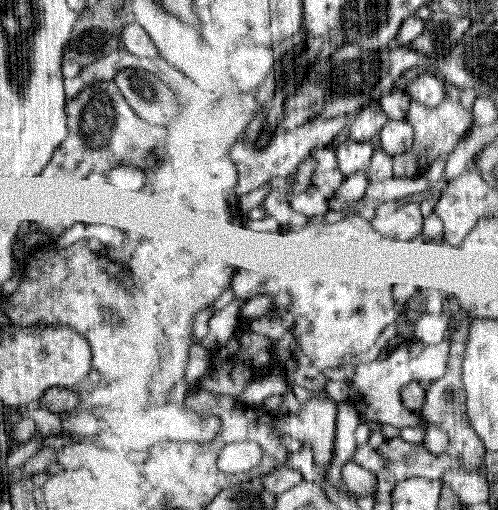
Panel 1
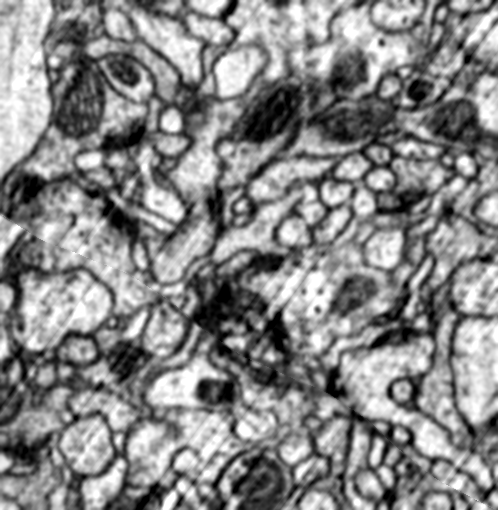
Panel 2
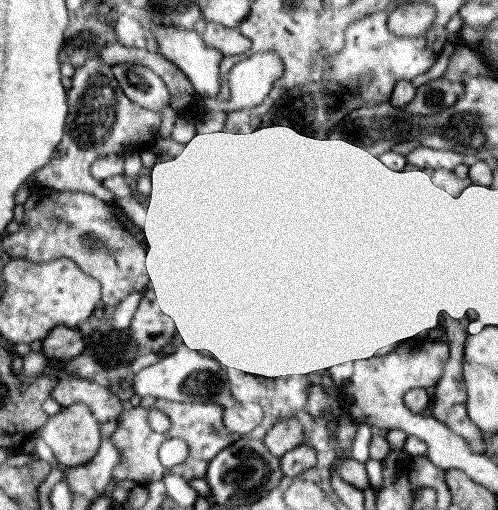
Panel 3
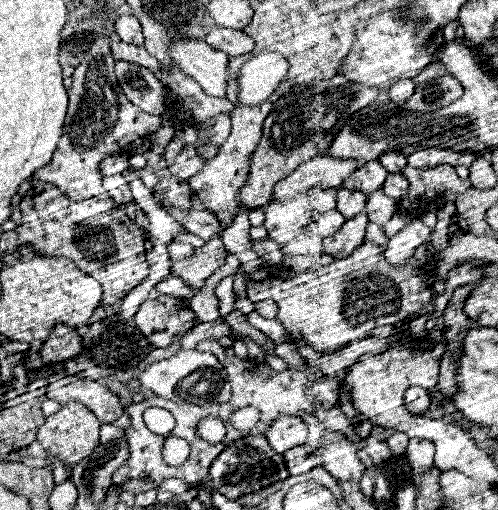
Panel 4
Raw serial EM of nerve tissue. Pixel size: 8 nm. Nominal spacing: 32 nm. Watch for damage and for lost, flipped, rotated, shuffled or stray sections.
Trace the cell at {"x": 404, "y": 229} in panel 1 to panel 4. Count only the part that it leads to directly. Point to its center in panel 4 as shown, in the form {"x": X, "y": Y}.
{"x": 401, "y": 249}

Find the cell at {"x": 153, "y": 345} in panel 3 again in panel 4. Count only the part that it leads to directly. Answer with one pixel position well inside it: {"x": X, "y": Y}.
{"x": 160, "y": 317}

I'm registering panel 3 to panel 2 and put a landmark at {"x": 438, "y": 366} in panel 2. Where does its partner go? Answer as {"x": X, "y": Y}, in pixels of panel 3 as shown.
{"x": 452, "y": 375}

